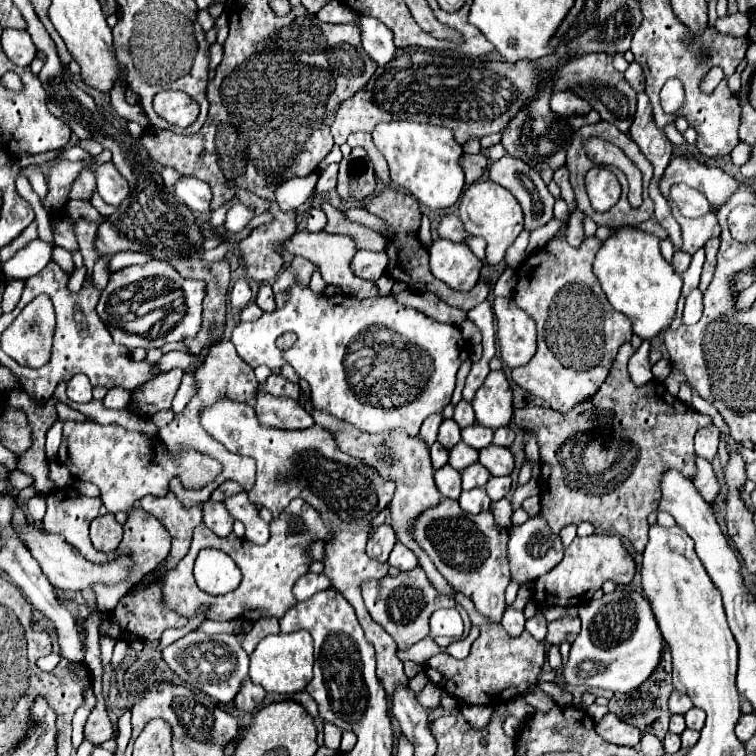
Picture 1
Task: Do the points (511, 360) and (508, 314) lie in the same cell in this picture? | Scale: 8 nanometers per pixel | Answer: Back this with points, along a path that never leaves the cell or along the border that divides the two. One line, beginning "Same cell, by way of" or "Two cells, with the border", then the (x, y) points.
Same cell, by way of (506, 337)

